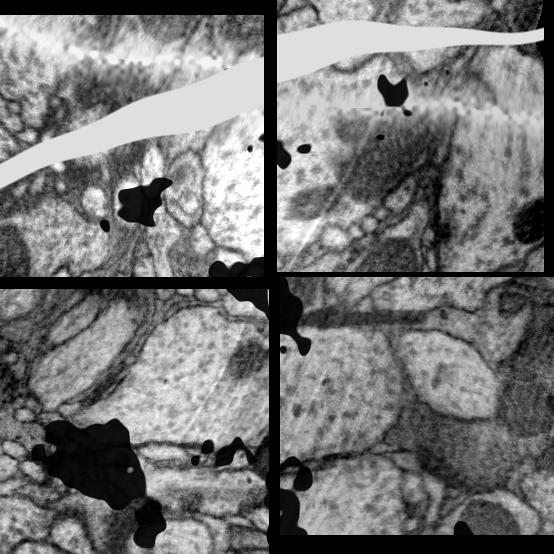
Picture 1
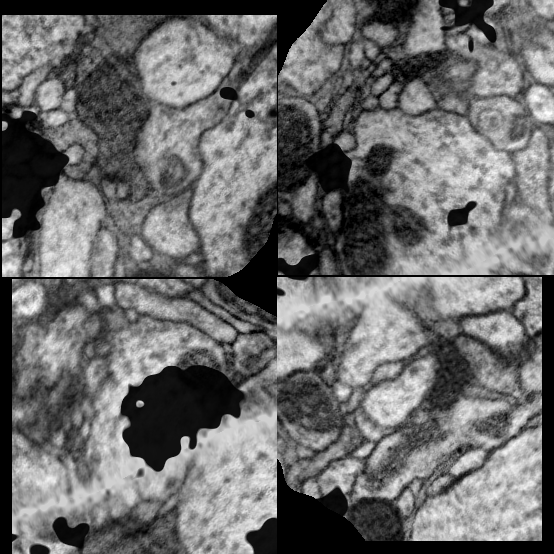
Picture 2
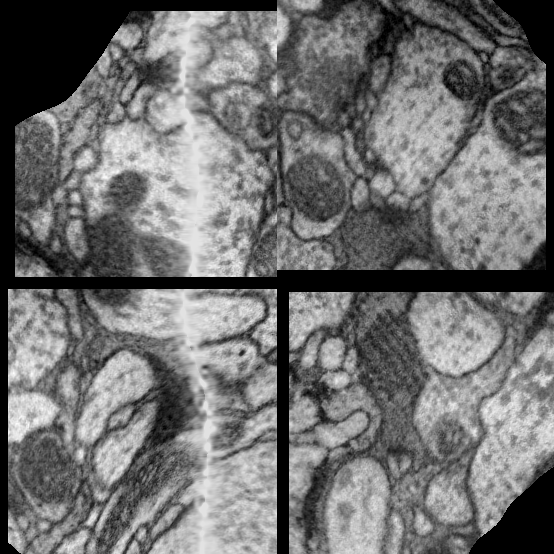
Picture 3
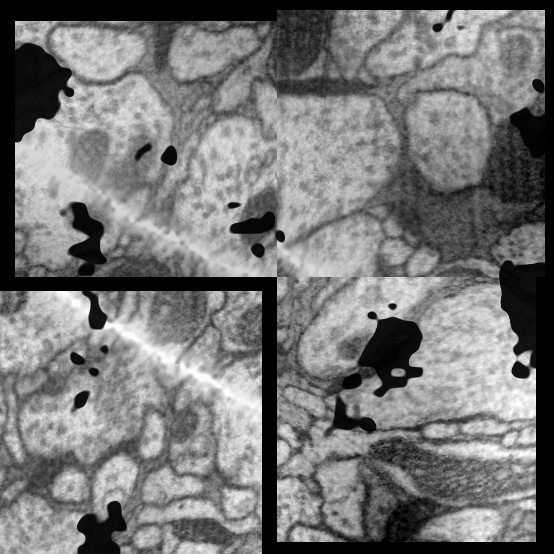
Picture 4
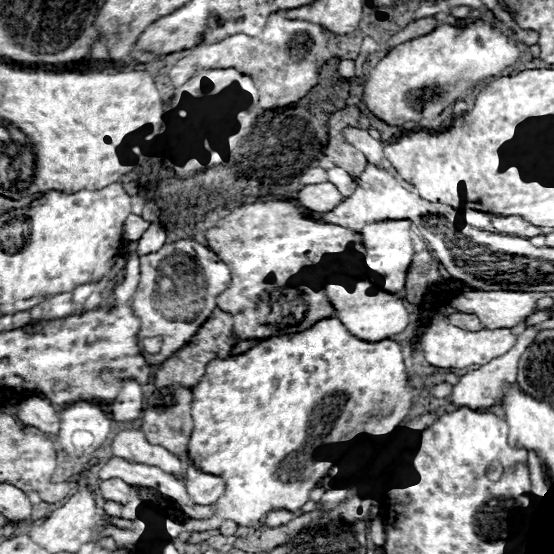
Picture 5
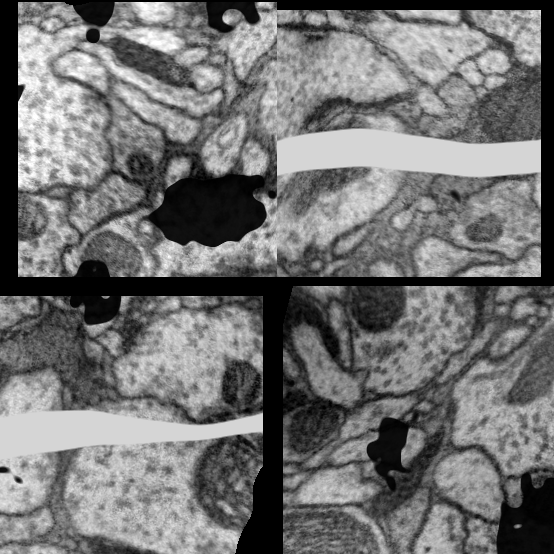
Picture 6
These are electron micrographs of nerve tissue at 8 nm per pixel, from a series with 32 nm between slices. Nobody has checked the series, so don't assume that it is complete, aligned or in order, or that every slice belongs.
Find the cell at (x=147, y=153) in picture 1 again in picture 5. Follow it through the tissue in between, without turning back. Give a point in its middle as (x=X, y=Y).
(x=126, y=409)

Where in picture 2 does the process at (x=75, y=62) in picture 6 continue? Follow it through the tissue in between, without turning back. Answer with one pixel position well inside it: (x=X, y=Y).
(x=414, y=101)

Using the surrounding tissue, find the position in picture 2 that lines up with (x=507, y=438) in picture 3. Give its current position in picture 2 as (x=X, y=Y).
(x=229, y=170)

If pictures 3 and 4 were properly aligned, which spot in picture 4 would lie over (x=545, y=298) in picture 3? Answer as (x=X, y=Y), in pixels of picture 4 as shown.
(x=354, y=92)

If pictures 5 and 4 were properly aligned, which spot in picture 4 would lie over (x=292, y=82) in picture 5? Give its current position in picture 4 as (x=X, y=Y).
(x=517, y=94)

